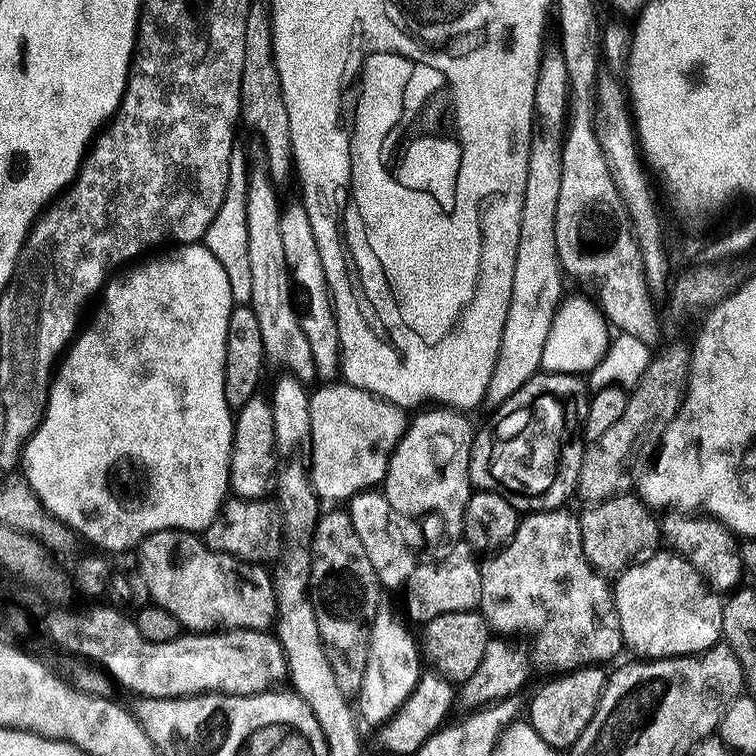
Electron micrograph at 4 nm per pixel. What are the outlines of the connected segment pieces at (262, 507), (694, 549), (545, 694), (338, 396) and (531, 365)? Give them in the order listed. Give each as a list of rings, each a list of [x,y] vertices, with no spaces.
[[[229,499],[220,516],[203,533],[202,539],[210,550],[244,560],[247,564],[272,566],[283,557],[286,525],[275,503],[268,500]]]
[[[678,510],[665,516],[661,519],[661,535],[677,555],[689,559],[718,592],[728,594],[741,587],[740,582],[746,576],[742,548],[739,539],[724,524],[711,517],[691,516]]]
[[[587,666],[552,678],[536,692],[532,700],[532,709],[527,709],[526,716],[533,730],[550,747],[557,750],[570,750],[582,738],[586,726],[594,722],[594,714],[602,702],[604,692],[608,688],[609,673],[600,666]]]
[[[347,382],[326,384],[319,388],[322,389],[311,395],[309,445],[312,458],[308,460],[309,476],[321,501],[350,502],[358,493],[383,485],[392,455],[405,434],[408,416],[395,404],[380,400],[368,391],[358,390]]]
[[[560,50],[545,51],[540,62],[540,77],[536,91],[536,123],[532,129],[530,174],[526,182],[526,198],[522,210],[520,245],[516,255],[512,301],[502,334],[502,346],[494,374],[490,378],[487,403],[507,405],[523,388],[529,387],[541,375],[546,354],[546,342],[552,333],[556,311],[565,299],[566,275],[561,268],[555,242],[555,219],[562,189],[565,132],[568,129],[569,85],[564,54]]]

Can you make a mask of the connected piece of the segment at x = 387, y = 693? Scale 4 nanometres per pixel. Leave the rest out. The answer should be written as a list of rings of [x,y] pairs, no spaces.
[[[389,606],[381,607],[372,627],[372,641],[370,642],[370,658],[366,666],[366,678],[362,682],[362,690],[358,697],[358,716],[361,721],[375,726],[383,726],[393,720],[402,710],[402,706],[414,694],[422,675],[422,648],[412,637],[409,625],[402,619],[401,613]]]

